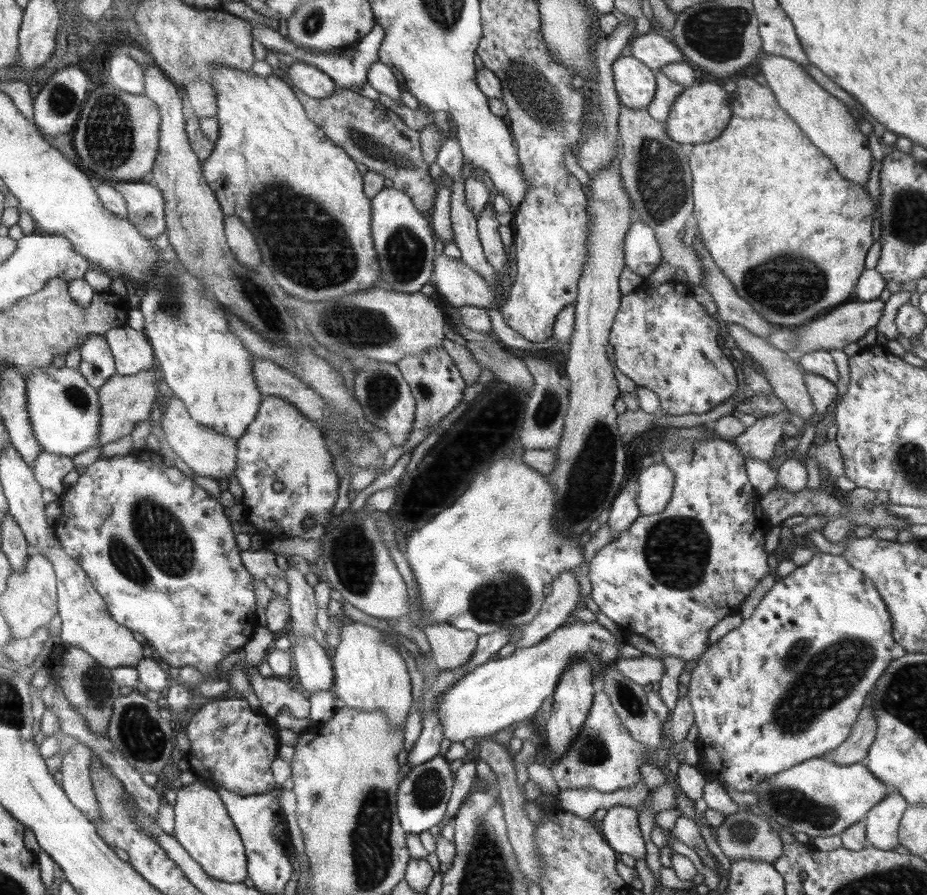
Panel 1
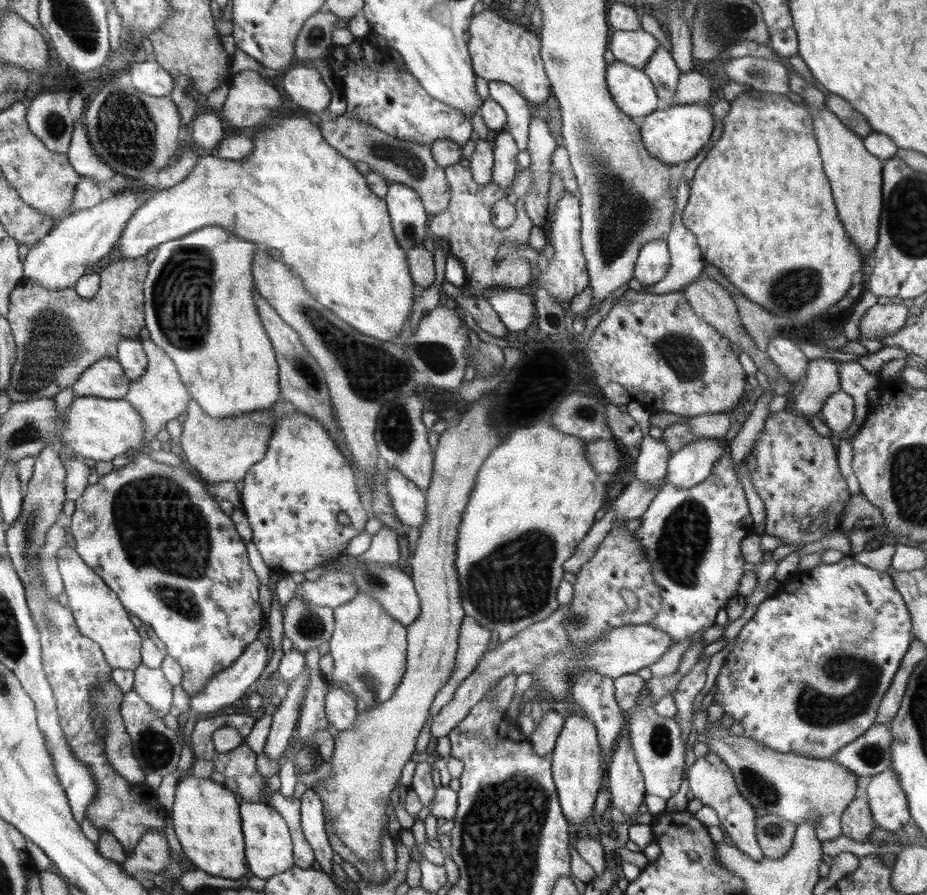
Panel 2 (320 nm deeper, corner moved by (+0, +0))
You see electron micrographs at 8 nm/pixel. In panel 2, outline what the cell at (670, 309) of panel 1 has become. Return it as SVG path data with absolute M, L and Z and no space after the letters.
M629 289L615 302L609 314L598 324L596 330L594 330L594 334L592 334L592 338L588 340L586 348L583 349L583 353L588 362L592 364L592 368L594 368L594 372L596 372L600 381L608 380L617 382L630 393L634 401L640 402L651 412L660 414L663 411L665 414L672 413L679 417L690 418L709 413L730 413L730 410L744 399L745 386L748 384L747 375L742 364L738 361L738 355L732 352L731 344L728 338L721 336L703 318L694 314L692 308L688 305L688 301L684 299L684 290L656 295L634 292L634 290Z

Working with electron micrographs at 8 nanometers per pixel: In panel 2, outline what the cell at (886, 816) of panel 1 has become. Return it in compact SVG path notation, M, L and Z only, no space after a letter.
M886 769L874 775L867 791L870 814L880 829L894 832L911 822L908 799L894 770Z

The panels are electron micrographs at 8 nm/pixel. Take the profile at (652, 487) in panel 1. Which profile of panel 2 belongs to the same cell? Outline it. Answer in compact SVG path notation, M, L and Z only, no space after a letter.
M700 439L685 444L669 458L665 476L667 482L689 489L706 480L715 470L716 462L729 453L728 445L728 440L720 439Z

